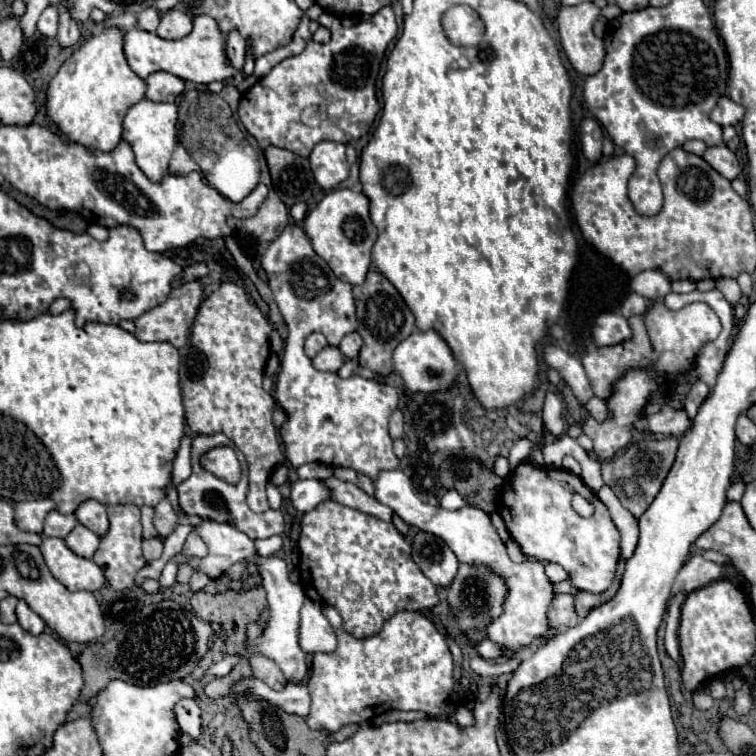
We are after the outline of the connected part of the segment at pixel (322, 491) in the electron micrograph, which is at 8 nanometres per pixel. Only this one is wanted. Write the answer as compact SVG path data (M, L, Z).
M297 480L291 488L291 506L305 514L313 510L319 502L329 498L329 490L319 480Z

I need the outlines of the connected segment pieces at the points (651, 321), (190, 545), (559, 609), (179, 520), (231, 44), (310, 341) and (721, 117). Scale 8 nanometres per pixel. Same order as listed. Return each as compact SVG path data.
M655 302L653 308L645 314L645 326L651 338L653 348L659 354L659 362L657 362L657 372L661 372L663 376L667 376L669 380L683 372L697 356L697 350L709 342L715 340L721 332L721 322L717 320L717 314L713 312L713 308L709 308L709 304L687 304L685 308L671 312L663 306L663 302Z
M191 532L185 540L185 546L183 546L183 554L185 556L205 556L207 554L207 548L205 548L205 542L201 540L201 536L197 536L197 532Z
M557 594L551 602L549 610L549 626L551 628L569 628L579 622L579 616L573 606L571 594Z
M165 496L157 506L155 506L155 528L157 528L157 534L167 538L171 536L171 532L179 526L179 524L189 524L189 526L197 526L201 524L205 518L201 516L187 516L187 514L179 514L173 510L169 496Z
M231 30L229 32L229 36L227 36L227 48L229 48L229 52L233 54L239 54L239 52L243 52L243 48L245 48L245 38L237 32L237 30Z
M313 332L313 334L309 334L307 336L307 340L305 340L305 352L307 352L307 356L309 358L313 358L319 350L323 350L327 346L327 340L325 340L325 336L321 334L321 332Z
M721 96L711 112L711 120L717 122L719 126L735 126L743 120L743 114L745 114L743 106L735 104L729 96Z

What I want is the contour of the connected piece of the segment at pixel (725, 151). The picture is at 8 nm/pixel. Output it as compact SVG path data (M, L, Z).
M725 144L707 148L705 154L703 154L703 160L709 166L713 166L721 176L725 176L727 180L735 180L739 176L739 172L741 172L737 156Z

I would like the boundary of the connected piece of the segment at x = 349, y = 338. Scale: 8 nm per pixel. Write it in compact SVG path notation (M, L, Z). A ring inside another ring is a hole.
M351 332L351 334L347 334L347 336L341 340L339 350L341 350L341 352L347 356L347 358L357 358L361 344L363 344L361 336L359 336L357 332Z

